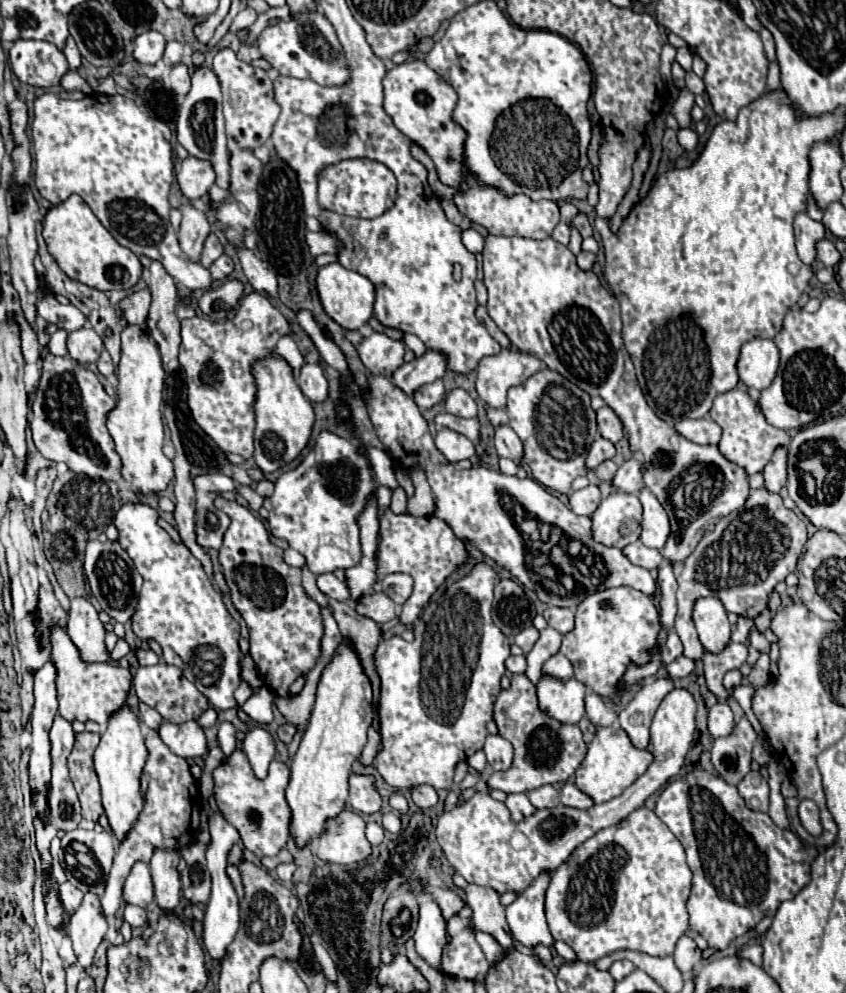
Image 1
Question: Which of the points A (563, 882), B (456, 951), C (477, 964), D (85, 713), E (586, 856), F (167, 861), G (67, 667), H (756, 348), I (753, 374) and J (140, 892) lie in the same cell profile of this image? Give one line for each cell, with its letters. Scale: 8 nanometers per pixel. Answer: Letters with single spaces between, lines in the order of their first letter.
A E
B C
D G
F
H I
J

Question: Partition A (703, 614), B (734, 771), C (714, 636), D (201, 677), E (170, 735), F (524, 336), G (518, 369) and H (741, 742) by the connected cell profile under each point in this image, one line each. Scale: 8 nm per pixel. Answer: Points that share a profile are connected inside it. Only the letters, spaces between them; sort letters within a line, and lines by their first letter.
A C
B H
D
E
F
G

